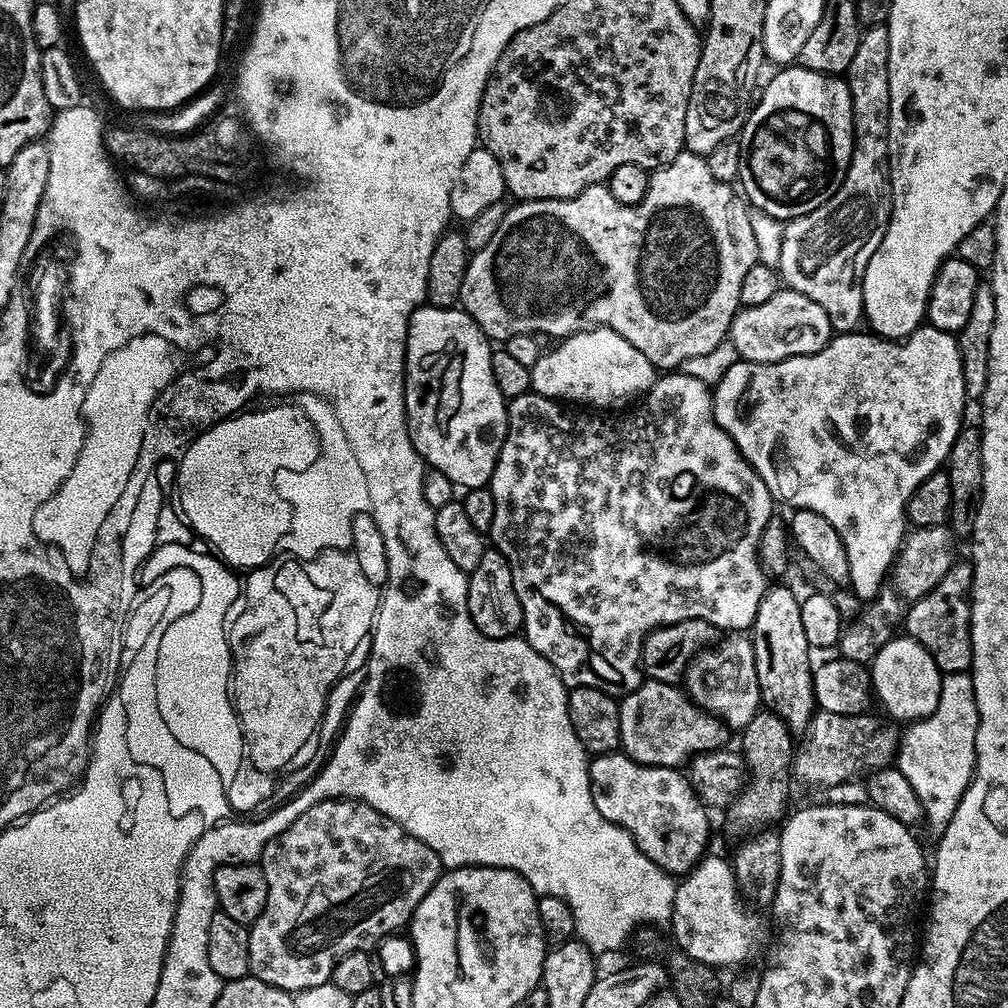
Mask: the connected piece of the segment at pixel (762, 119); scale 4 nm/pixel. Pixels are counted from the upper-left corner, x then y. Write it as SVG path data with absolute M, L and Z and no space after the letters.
M784 66L777 72L780 73L765 86L760 101L757 104L755 101L754 107L747 113L747 120L738 135L742 150L738 184L751 207L761 208L766 214L787 222L797 220L799 216L810 214L810 210L818 210L818 206L822 206L822 202L830 199L834 190L838 190L838 186L846 178L846 170L850 166L850 158L852 157L852 99L847 79L841 78L839 75L828 76L824 72L815 72L799 66Z

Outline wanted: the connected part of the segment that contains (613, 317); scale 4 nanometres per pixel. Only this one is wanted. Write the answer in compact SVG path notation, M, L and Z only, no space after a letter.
M685 150L678 154L678 158L674 158L674 162L655 169L648 177L646 198L637 204L618 202L618 198L610 194L607 186L595 184L593 188L565 200L526 200L513 205L513 208L509 207L505 211L498 230L494 230L494 238L490 238L486 246L471 253L466 278L462 278L459 307L467 312L468 319L474 321L476 327L482 329L489 341L503 342L527 332L541 337L563 338L587 328L609 328L622 334L622 338L626 338L634 350L642 350L642 354L646 354L648 361L657 370L676 370L690 358L698 358L698 354L710 354L714 346L729 339L732 320L742 308L742 282L750 266L758 263L758 246L754 242L754 229L750 227L749 205L733 185L718 182L718 178L710 174L710 166L705 157Z

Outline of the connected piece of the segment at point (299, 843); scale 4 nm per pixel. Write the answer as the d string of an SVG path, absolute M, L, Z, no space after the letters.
M343 798L323 800L310 806L310 810L298 814L298 818L294 818L294 822L285 824L283 830L278 832L274 839L268 841L265 848L260 849L258 863L266 878L267 894L266 906L260 917L251 924L248 933L249 973L270 986L278 986L293 994L329 983L332 979L334 966L338 966L338 958L346 958L346 954L351 952L375 949L384 937L399 933L403 929L400 927L403 924L405 927L411 921L414 910L422 902L422 898L426 898L428 891L436 885L442 875L442 865L438 854L434 854L434 850L430 850L430 846L426 846L426 842L418 842L418 838L414 838L414 834L410 834L405 828L398 826L398 822L386 818L386 814L374 810L369 804L364 804L361 800Z

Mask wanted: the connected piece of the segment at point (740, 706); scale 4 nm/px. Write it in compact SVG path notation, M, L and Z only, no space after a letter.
M728 634L725 637L725 640L717 639L689 660L688 669L682 677L682 688L693 704L723 720L729 729L741 730L762 708L754 646L744 634Z

